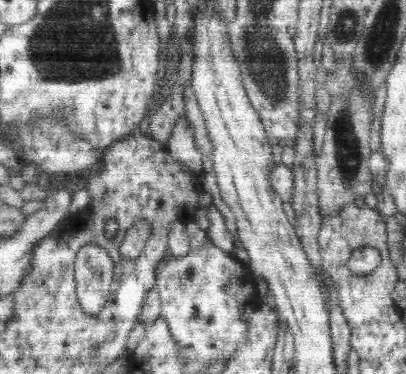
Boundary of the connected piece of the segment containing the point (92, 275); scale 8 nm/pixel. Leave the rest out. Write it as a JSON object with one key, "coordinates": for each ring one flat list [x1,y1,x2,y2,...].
{"coordinates":[[84,245,74,259,75,286,78,305,85,314,96,315,103,310,108,303,113,284,114,261,104,249,98,245]]}

